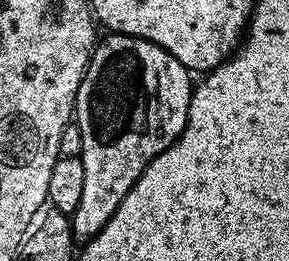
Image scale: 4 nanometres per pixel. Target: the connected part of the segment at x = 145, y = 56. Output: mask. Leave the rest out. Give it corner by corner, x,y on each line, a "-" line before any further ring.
110,33
105,37
107,39
103,43
101,40
90,54
90,64
80,81
74,102
73,118
83,141
80,158
84,165
84,190
80,205
76,205
72,216
72,234
78,241
90,240
104,229
104,225
108,225
112,213
116,213
120,201
124,201
128,189
136,185
146,166
178,140
188,121
190,108
192,75
184,65
180,65
180,61
176,61
176,57
172,57
172,53
160,49
160,45
152,41
131,35

